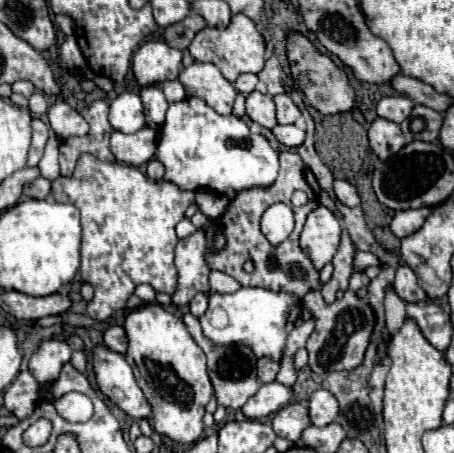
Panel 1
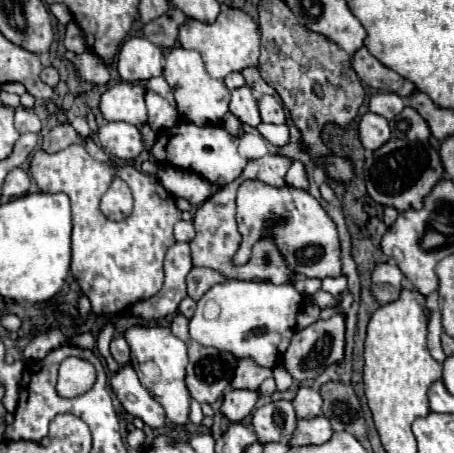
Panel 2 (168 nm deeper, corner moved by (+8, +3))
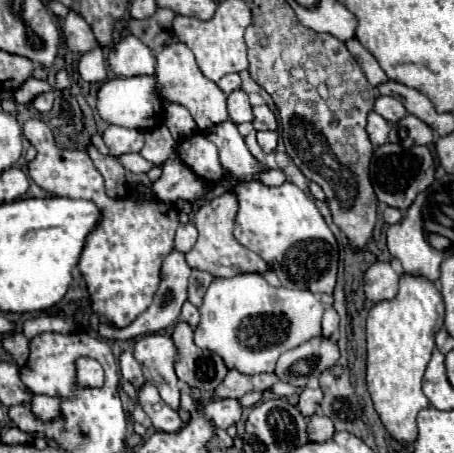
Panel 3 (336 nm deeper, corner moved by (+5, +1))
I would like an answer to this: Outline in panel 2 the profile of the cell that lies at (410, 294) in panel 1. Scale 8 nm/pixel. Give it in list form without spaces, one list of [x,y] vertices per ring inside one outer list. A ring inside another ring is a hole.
[[[394,262],[378,264],[372,274],[372,292],[380,304],[394,302],[402,292],[404,274]]]

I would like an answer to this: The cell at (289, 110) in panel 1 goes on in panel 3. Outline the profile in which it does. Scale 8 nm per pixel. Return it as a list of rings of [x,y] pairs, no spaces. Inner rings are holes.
[[[263,104],[253,108],[253,126],[255,130],[277,130],[277,118],[275,114]]]

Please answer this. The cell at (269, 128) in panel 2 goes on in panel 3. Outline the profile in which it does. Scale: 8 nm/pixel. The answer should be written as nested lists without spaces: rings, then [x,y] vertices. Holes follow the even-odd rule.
[[[257,132],[257,142],[259,142],[259,146],[261,146],[261,150],[265,152],[265,154],[269,154],[269,152],[273,152],[275,150],[275,146],[277,146],[277,132]]]

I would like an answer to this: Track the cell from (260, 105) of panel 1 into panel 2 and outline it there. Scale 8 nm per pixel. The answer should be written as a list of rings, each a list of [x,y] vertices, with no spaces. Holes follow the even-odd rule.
[[[248,86],[232,90],[230,112],[236,114],[244,124],[250,124],[250,126],[258,126],[262,122],[260,110],[258,110],[258,100],[252,96],[252,90]]]

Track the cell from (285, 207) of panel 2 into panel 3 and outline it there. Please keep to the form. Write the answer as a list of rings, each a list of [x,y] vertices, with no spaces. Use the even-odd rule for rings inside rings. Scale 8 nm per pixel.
[[[237,182],[231,192],[239,202],[239,212],[235,218],[235,240],[251,252],[259,254],[265,264],[279,276],[283,288],[331,294],[337,278],[339,250],[337,240],[319,214],[315,202],[291,182],[275,188],[263,186],[259,182]],[[261,198],[273,198],[273,202],[261,210]]]

